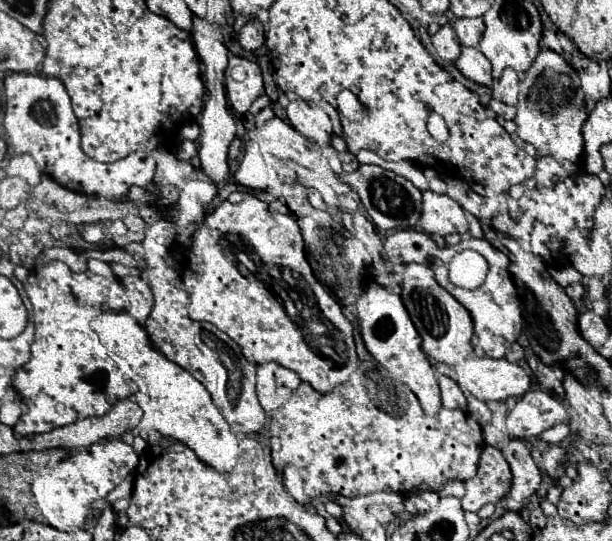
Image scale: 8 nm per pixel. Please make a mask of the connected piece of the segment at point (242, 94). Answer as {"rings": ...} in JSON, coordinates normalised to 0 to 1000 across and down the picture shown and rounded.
{"rings":[[[376,102],[376,116],[369,128],[369,176],[376,194],[389,209],[405,209],[412,187],[431,172],[428,131],[422,116]]]}

